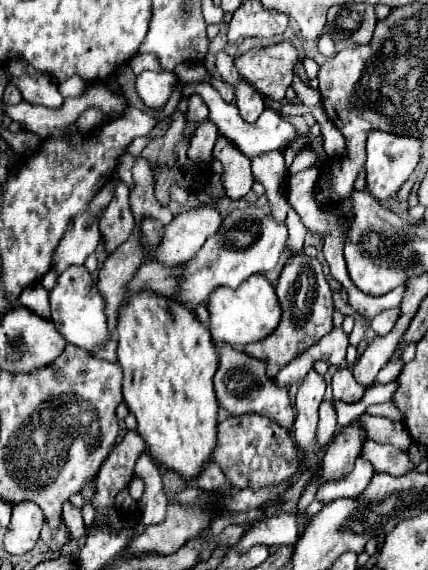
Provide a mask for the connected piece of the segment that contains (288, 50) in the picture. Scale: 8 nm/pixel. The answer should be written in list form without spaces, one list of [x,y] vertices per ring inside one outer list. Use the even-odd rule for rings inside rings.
[[[284,41],[272,47],[250,49],[234,59],[236,69],[244,79],[254,85],[264,97],[282,101],[286,89],[294,79],[294,63],[298,61],[298,51],[292,43]]]

